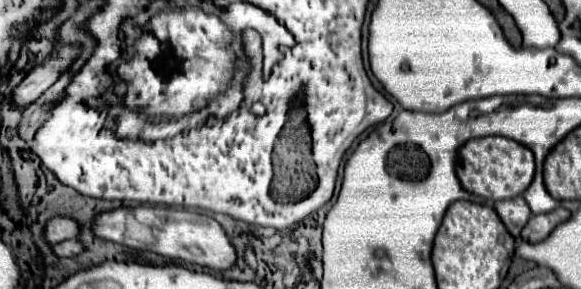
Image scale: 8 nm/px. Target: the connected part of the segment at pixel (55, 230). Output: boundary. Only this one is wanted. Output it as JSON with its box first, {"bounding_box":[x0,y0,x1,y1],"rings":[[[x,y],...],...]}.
{"bounding_box":[44,217,78,245],"rings":[[[52,217],[44,227],[44,239],[50,245],[66,239],[76,239],[76,235],[78,235],[78,225],[68,217]]]}

